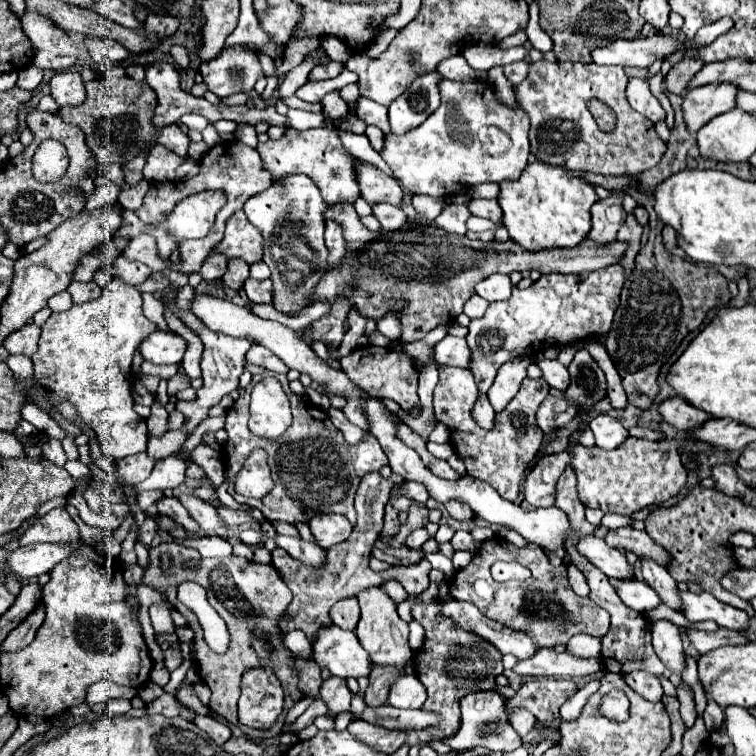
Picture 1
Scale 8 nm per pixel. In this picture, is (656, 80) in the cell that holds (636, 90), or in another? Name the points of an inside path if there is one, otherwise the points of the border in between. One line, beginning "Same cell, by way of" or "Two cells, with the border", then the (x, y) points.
Two cells, with the border (648, 81), (651, 92), (653, 93), (653, 95), (655, 95), (656, 99), (658, 99), (658, 101), (661, 103), (664, 111), (666, 111), (665, 120)

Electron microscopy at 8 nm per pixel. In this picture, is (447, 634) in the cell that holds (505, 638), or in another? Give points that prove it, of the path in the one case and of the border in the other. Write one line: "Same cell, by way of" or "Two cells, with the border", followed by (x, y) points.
Two cells, with the border (441, 602), (442, 614), (452, 619), (453, 625), (457, 629), (492, 643), (497, 648), (497, 651), (501, 652), (502, 656)

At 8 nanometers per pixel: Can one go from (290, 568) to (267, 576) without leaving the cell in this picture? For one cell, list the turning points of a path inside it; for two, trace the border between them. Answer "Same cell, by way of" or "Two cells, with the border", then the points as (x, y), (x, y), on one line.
Two cells, with the border (271, 563), (276, 567), (276, 570), (278, 570), (293, 594), (292, 601), (286, 608), (285, 620), (282, 620), (281, 623), (281, 629), (286, 634)

